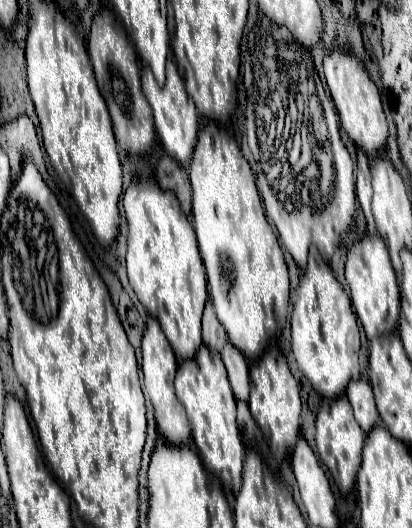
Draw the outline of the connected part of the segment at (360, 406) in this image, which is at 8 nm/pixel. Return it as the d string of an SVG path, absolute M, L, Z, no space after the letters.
M362 378L362 380L354 380L352 384L348 384L346 398L350 400L350 404L354 408L354 416L360 424L360 428L364 432L374 428L374 424L378 422L378 412L376 412L374 394L372 394L372 388L370 388L368 380Z

